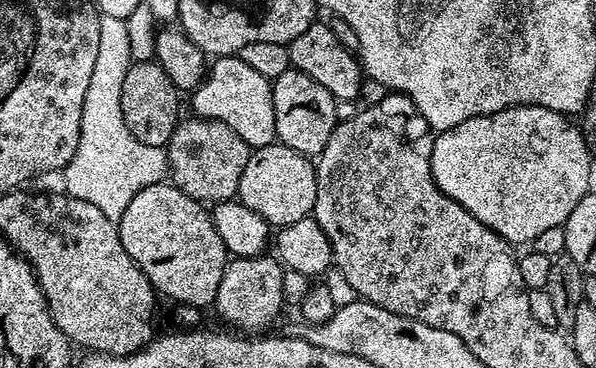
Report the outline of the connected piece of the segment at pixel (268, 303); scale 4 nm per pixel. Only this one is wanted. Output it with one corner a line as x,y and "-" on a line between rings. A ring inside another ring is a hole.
269,254
230,259
225,265
223,282
219,282
215,309
227,323
237,328
246,328
249,334
260,333
257,331
267,327
280,314
281,308
286,307
283,298
285,271
280,260

